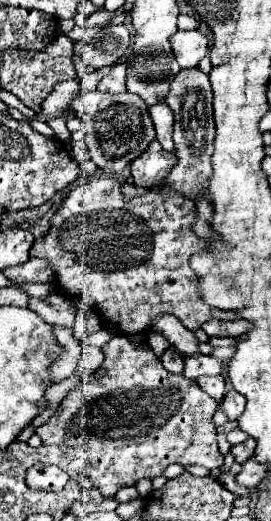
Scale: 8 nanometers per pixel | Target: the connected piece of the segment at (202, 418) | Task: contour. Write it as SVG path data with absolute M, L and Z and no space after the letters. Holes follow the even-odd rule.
M115 336L101 350L105 354L105 360L99 372L91 374L101 376L101 394L99 394L99 380L95 382L95 388L91 380L81 384L77 388L77 414L59 406L59 412L51 416L47 424L35 430L37 436L43 440L43 444L67 444L73 448L83 448L85 472L81 475L87 476L104 497L115 496L118 490L133 486L139 478L161 476L163 470L173 462L185 466L199 464L209 470L223 466L223 454L217 448L217 436L213 424L217 402L209 394L205 394L195 380L189 380L181 374L177 376L169 374L161 366L161 360L155 356L151 346L141 340ZM107 418L117 418L117 426L107 426L105 424Z

